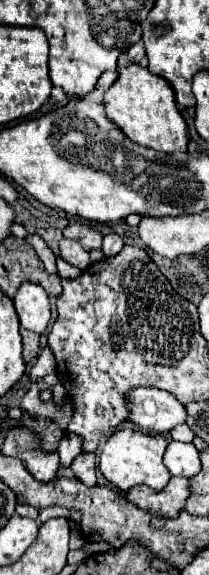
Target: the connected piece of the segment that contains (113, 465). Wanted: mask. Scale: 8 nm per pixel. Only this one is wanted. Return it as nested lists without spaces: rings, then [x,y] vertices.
[[[121,428],[105,442],[99,458],[99,470],[121,492],[127,492],[137,484],[147,484],[155,490],[163,490],[163,486],[171,480],[171,474],[163,464],[163,454],[167,450],[167,444],[169,442],[163,436],[149,436],[131,428]]]

